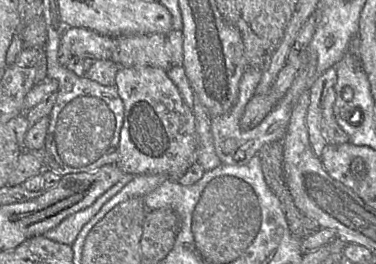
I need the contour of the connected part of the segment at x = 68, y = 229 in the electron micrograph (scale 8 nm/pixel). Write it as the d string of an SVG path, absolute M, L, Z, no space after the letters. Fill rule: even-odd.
M124 174L115 185L98 197L95 202L88 207L69 215L56 227L47 231L43 236L47 239L72 246L83 225L96 215L105 202L117 194L134 178L135 175L133 174Z

